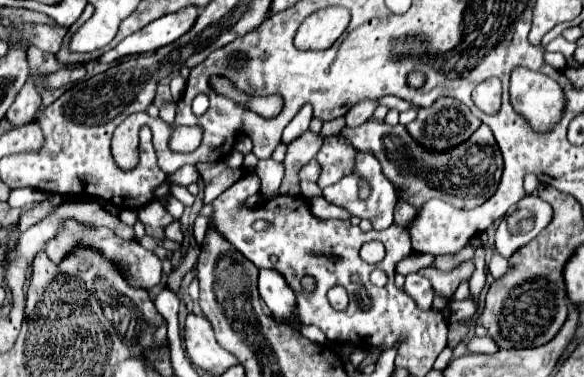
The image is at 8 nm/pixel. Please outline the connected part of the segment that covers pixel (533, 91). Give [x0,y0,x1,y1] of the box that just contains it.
[509,67,565,133]

